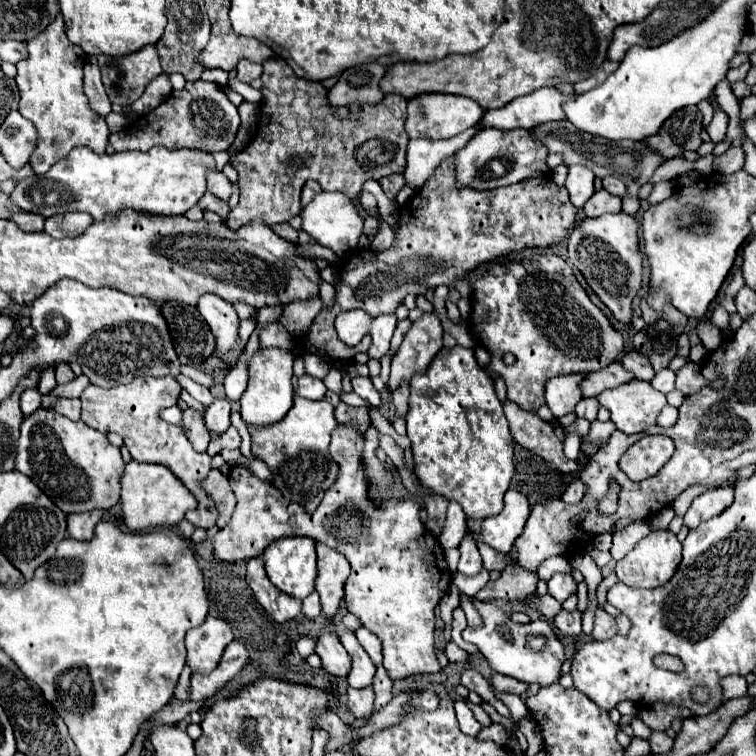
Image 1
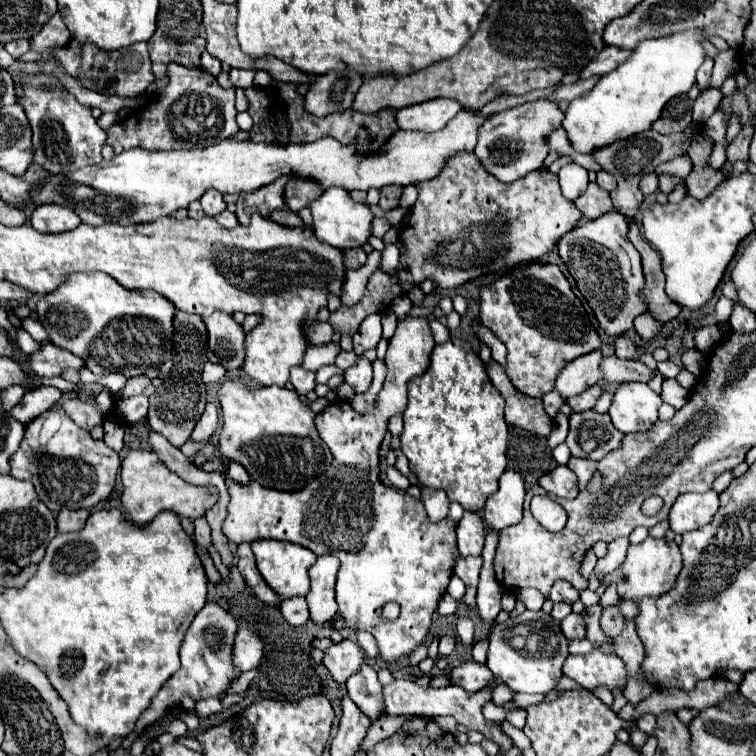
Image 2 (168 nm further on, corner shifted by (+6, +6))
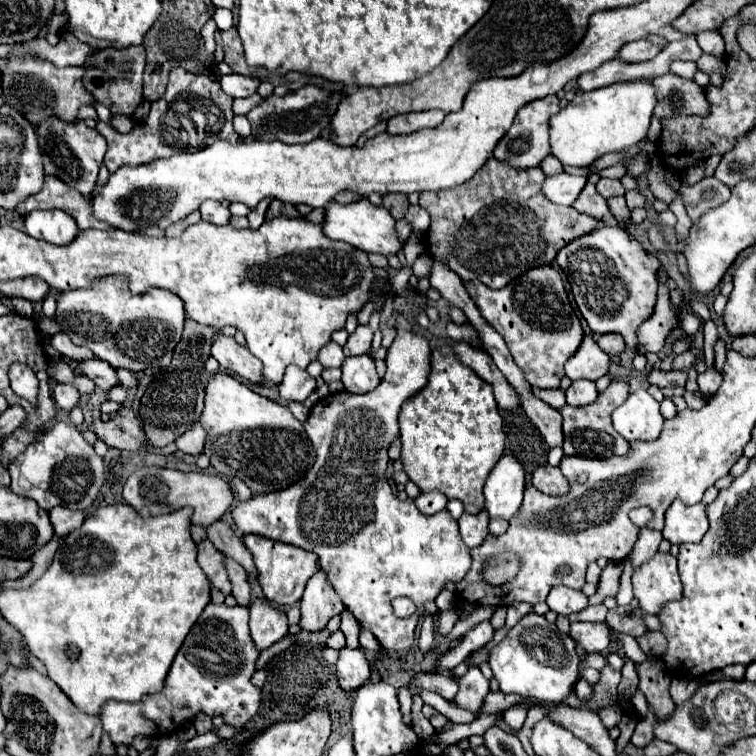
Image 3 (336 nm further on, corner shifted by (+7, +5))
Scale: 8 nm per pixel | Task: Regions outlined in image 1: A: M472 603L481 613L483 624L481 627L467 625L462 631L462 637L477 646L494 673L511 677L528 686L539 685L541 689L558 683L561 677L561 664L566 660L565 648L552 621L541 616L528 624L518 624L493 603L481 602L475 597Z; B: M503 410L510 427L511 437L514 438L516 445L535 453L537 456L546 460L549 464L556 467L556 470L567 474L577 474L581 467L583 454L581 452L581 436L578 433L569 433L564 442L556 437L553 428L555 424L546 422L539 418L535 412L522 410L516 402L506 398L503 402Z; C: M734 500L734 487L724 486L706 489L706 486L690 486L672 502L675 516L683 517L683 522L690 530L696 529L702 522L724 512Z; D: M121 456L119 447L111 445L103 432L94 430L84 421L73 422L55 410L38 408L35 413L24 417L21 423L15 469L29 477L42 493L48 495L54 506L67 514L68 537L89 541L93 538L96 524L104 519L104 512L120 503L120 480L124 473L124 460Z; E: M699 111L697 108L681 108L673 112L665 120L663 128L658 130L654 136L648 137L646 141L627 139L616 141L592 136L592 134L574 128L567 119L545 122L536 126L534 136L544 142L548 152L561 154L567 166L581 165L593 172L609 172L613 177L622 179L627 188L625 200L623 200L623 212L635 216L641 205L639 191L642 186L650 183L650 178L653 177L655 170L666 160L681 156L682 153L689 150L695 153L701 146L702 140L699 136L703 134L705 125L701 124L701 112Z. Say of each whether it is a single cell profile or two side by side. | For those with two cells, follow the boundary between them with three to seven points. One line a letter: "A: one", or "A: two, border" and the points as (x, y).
A: one
B: two, border (563, 442), (564, 454), (568, 458), (580, 462)
C: two, border (707, 490), (700, 493), (688, 505), (683, 516)
D: two, border (104, 511), (102, 509), (91, 509), (67, 515)
E: two, border (646, 141), (652, 149), (658, 151), (666, 159)

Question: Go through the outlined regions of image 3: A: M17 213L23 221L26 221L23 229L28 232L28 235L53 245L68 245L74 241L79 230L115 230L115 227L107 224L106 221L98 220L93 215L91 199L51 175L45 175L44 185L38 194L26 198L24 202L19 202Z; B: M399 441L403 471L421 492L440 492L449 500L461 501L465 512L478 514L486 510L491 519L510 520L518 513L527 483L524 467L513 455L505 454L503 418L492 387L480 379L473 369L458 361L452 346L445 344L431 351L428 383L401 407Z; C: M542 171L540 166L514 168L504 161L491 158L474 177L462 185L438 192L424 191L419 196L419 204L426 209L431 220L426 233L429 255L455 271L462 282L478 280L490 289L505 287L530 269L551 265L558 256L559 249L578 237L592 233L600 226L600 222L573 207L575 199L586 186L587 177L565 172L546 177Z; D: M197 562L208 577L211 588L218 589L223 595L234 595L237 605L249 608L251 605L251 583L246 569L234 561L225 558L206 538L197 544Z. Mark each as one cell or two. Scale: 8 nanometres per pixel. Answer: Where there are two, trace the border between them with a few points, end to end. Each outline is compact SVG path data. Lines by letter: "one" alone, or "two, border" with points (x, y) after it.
A: two, border (23, 218), (34, 209), (58, 208), (64, 210), (76, 222), (78, 230)
B: two, border (504, 454), (493, 465), (483, 483), (482, 493), (485, 509)
C: two, border (546, 177), (541, 185), (541, 192), (556, 204), (572, 206)
D: two, border (225, 558), (224, 565), (232, 593)

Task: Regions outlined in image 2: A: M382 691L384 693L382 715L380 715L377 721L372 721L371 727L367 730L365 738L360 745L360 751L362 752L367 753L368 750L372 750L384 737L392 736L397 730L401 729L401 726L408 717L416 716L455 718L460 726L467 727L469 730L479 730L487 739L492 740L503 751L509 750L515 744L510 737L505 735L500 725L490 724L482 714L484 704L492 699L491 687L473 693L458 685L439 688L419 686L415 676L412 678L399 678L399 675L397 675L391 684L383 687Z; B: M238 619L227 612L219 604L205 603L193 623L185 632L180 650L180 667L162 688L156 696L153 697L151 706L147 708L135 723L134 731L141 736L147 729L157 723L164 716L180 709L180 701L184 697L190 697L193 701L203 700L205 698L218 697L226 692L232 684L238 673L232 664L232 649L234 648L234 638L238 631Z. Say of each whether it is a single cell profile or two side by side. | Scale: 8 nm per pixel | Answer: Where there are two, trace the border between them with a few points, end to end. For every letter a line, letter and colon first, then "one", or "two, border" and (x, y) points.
A: two, border (407, 717), (399, 715), (383, 716), (380, 718)
B: one

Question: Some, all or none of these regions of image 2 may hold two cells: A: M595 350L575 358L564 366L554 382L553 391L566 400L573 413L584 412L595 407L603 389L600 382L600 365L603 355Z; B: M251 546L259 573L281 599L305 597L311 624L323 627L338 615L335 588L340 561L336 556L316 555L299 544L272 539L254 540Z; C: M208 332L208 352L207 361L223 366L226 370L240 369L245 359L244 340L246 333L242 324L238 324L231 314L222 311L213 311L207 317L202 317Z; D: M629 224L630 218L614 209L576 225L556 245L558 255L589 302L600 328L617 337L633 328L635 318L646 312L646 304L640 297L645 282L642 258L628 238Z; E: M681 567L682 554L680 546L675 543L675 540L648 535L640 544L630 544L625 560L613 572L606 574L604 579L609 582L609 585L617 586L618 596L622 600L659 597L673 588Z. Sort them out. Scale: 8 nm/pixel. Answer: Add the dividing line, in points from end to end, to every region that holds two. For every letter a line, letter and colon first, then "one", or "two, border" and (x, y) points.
A: two, border (598, 383), (594, 383), (566, 400)
B: two, border (317, 555), (307, 570), (309, 589), (305, 596)
C: one
D: one
E: one

